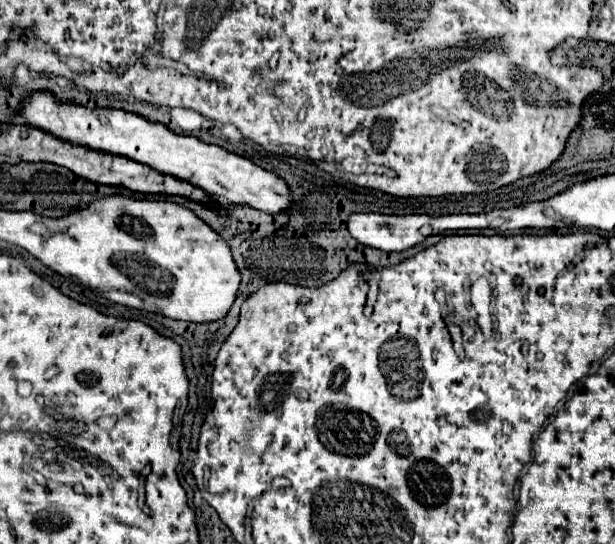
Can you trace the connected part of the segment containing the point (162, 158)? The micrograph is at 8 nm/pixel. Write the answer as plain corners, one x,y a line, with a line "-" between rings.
48,91
32,93
24,101
22,123
34,125
50,135
56,135
64,141
86,145
96,151
106,151
114,155
130,157
138,163
150,165
160,173
168,173
192,185
198,185
206,193
220,199
224,205
248,205
252,209
264,211
268,215
288,213
292,209
292,195
282,177
272,171
266,171
246,157
234,155
218,145
206,145
190,135
176,135
160,123
142,119
140,115
126,113
120,109
86,109
82,105
58,103

